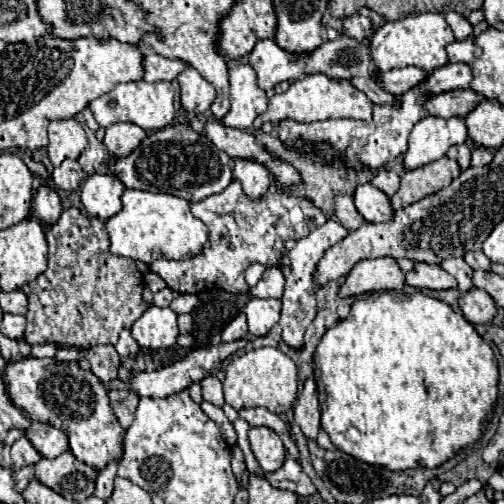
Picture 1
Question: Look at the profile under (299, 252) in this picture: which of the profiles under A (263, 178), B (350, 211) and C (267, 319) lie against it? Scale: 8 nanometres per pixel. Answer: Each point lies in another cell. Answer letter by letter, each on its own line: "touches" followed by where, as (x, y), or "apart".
A: apart
B: touches (343, 226)
C: touches (280, 313)

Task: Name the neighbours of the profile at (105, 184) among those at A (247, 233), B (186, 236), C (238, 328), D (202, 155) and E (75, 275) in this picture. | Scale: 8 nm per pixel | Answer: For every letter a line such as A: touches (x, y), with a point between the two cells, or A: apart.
A: apart
B: touches (121, 207)
C: apart
D: touches (117, 178)
E: touches (96, 217)

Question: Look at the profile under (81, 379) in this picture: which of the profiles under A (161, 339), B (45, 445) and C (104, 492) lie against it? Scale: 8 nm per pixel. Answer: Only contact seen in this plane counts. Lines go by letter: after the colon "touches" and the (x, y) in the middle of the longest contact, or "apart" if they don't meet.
A: apart
B: touches (57, 428)
C: touches (106, 465)

